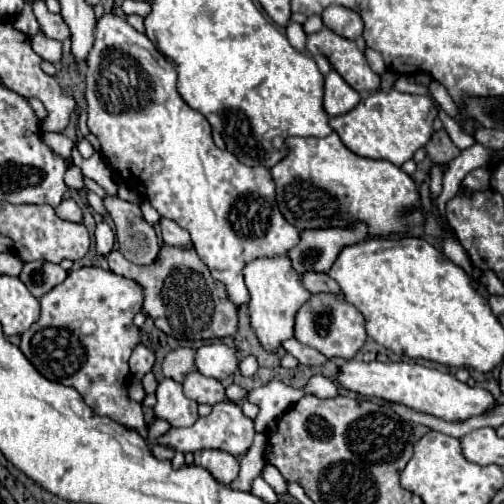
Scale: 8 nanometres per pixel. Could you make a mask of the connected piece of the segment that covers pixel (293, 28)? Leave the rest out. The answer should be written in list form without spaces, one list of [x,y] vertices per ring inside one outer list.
[[[290,21],[288,27],[286,27],[286,37],[288,37],[288,41],[290,41],[290,45],[292,45],[294,49],[306,51],[306,33],[304,33],[302,25]]]

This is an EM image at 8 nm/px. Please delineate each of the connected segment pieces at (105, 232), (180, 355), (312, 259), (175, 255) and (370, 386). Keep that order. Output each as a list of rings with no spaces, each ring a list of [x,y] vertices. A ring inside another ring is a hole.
[[[98,223],[96,227],[96,233],[94,233],[94,239],[96,239],[96,249],[100,255],[108,255],[112,251],[112,245],[114,245],[114,233],[112,229],[108,227],[108,223]]]
[[[182,347],[182,349],[176,349],[176,351],[170,351],[166,357],[164,357],[164,363],[162,363],[162,371],[166,377],[182,383],[184,377],[194,369],[194,351],[188,349],[188,347]]]
[[[356,223],[352,229],[310,229],[300,233],[300,243],[286,255],[292,259],[298,275],[306,271],[330,271],[338,253],[368,237],[366,225]]]
[[[162,245],[158,263],[150,267],[134,265],[126,261],[118,251],[112,251],[108,255],[108,265],[114,273],[134,279],[144,287],[144,313],[150,315],[154,325],[166,335],[176,339],[198,341],[198,339],[224,339],[238,331],[236,305],[228,299],[226,287],[220,281],[212,279],[208,267],[196,255],[192,245],[190,247]]]
[[[350,359],[344,365],[338,367],[338,373],[334,377],[342,387],[348,391],[354,391],[364,397],[378,397],[390,403],[402,403],[414,411],[428,413],[446,421],[466,421],[470,417],[482,415],[490,407],[496,405],[494,397],[480,389],[480,387],[468,387],[466,383],[458,381],[450,373],[442,373],[438,369],[430,369],[418,363],[408,363],[408,361],[370,361],[364,363],[360,359]]]

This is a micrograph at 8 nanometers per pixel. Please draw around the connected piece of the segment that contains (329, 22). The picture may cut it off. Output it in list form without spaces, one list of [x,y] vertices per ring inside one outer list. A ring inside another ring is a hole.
[[[332,5],[332,7],[324,9],[322,21],[328,29],[332,29],[334,33],[338,33],[346,39],[358,39],[364,31],[364,23],[362,23],[360,15],[356,11],[340,7],[340,5]]]

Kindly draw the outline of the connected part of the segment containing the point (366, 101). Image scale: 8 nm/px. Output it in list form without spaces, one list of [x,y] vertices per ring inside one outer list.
[[[374,91],[360,99],[360,103],[338,117],[330,119],[330,127],[340,135],[342,143],[360,157],[386,159],[394,165],[402,165],[424,147],[432,135],[432,123],[438,115],[432,95],[410,95],[400,91]]]

